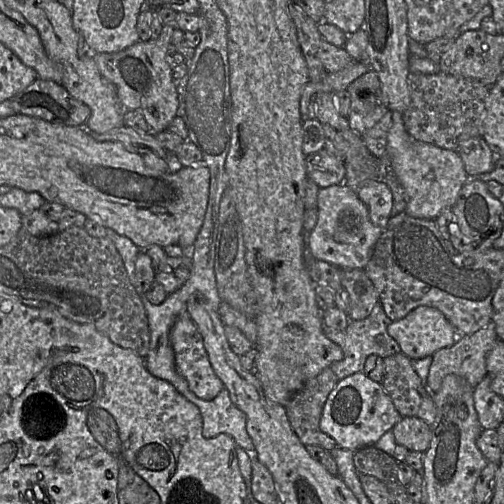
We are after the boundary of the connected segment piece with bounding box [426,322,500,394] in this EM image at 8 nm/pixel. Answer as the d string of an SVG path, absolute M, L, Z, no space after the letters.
M492 322L473 334L458 335L452 346L442 348L432 355L432 363L426 382L427 390L435 394L440 389L444 377L449 374L462 377L470 386L475 388L487 375L486 357L498 340L500 339Z

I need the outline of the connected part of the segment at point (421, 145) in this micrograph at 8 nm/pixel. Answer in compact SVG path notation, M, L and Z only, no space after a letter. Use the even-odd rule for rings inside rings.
M392 112L392 125L387 136L386 155L390 159L391 169L405 192L405 212L415 218L435 218L445 208L452 208L463 185L470 179L464 163L456 151L415 140L405 129L403 114Z

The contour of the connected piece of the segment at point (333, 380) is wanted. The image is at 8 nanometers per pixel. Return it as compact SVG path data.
M330 367L309 379L284 406L294 432L304 445L317 445L331 451L336 441L320 429L325 402L339 379Z

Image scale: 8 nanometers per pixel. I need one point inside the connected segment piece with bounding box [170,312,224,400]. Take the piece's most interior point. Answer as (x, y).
(192, 362)

